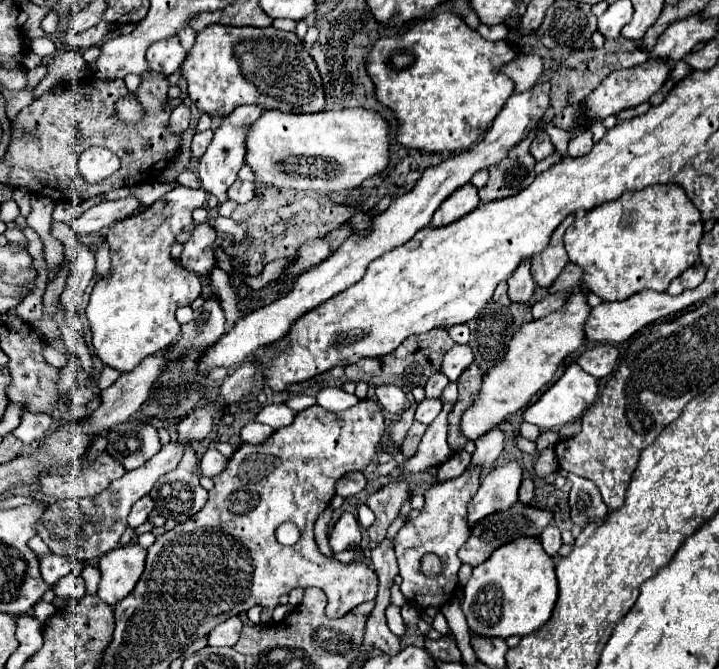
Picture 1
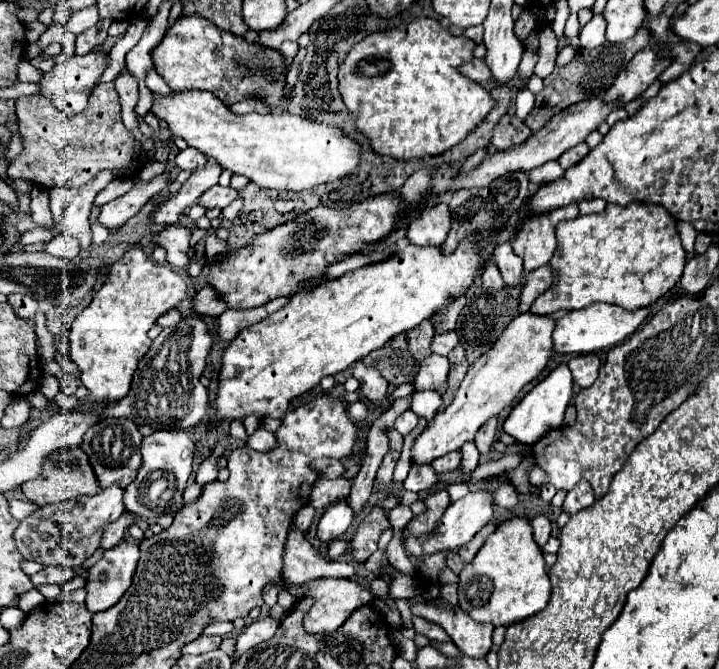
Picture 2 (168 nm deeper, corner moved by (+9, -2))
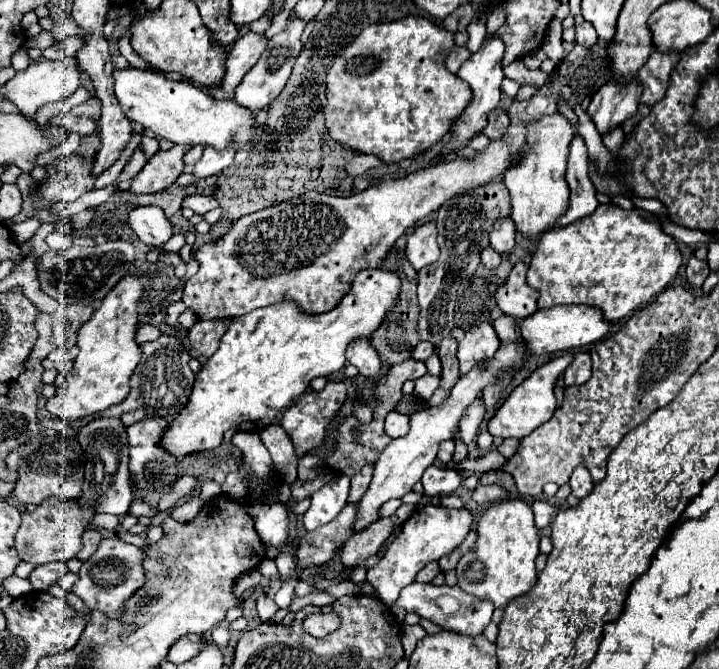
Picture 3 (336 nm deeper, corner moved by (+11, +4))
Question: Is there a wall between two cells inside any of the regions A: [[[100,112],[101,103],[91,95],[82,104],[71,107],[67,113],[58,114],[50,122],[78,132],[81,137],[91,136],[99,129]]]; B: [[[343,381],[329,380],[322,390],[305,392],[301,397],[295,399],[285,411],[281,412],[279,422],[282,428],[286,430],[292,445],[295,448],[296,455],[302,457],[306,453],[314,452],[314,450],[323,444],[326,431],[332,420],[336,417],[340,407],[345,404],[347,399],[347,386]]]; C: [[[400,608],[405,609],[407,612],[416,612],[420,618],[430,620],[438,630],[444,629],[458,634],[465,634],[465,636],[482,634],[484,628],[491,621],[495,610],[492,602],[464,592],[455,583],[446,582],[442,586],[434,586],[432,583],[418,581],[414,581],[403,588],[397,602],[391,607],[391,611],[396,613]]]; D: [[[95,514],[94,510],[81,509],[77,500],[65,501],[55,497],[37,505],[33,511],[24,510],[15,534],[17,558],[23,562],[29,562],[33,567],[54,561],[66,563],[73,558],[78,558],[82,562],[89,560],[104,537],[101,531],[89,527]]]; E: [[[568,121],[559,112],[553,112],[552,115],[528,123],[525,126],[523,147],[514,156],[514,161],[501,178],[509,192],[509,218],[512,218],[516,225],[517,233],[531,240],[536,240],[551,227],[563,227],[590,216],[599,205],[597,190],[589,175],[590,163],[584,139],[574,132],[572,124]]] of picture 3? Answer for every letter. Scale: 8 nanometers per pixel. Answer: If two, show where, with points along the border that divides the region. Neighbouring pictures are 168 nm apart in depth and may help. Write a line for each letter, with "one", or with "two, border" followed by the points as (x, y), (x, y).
A: two, border (70, 110), (76, 115), (93, 117), (97, 121)
B: one
C: one
D: two, border (88, 526), (81, 533), (81, 548), (77, 552), (76, 557)
E: two, border (577, 135), (568, 146), (565, 172), (569, 190), (567, 208), (552, 223), (553, 226)

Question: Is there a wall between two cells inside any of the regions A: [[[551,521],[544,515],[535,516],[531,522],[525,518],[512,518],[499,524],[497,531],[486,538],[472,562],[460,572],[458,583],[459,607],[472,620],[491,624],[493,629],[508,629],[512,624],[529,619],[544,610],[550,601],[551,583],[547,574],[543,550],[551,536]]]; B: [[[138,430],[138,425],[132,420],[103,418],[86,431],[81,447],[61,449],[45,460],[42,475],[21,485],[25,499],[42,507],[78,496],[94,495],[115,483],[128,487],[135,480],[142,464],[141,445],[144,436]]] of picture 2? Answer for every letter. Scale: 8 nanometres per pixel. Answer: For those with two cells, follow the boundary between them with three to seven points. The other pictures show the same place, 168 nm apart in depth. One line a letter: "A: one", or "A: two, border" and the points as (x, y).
A: two, border (530, 522), (533, 540), (540, 548)
B: two, border (81, 446), (81, 450), (87, 456), (101, 488)

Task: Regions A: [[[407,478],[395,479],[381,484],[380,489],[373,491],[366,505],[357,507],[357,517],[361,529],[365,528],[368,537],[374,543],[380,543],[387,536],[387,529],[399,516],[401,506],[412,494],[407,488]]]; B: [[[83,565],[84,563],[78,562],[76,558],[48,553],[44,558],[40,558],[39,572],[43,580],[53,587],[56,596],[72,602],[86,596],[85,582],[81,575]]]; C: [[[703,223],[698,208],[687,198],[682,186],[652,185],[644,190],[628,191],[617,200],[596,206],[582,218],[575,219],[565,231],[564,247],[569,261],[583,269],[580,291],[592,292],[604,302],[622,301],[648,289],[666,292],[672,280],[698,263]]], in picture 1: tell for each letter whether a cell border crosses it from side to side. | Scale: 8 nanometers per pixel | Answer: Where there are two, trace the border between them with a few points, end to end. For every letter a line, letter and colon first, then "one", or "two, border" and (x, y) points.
A: two, border (366, 504), (373, 513), (373, 523), (367, 530)
B: two, border (80, 575), (67, 574), (53, 587)
C: one

